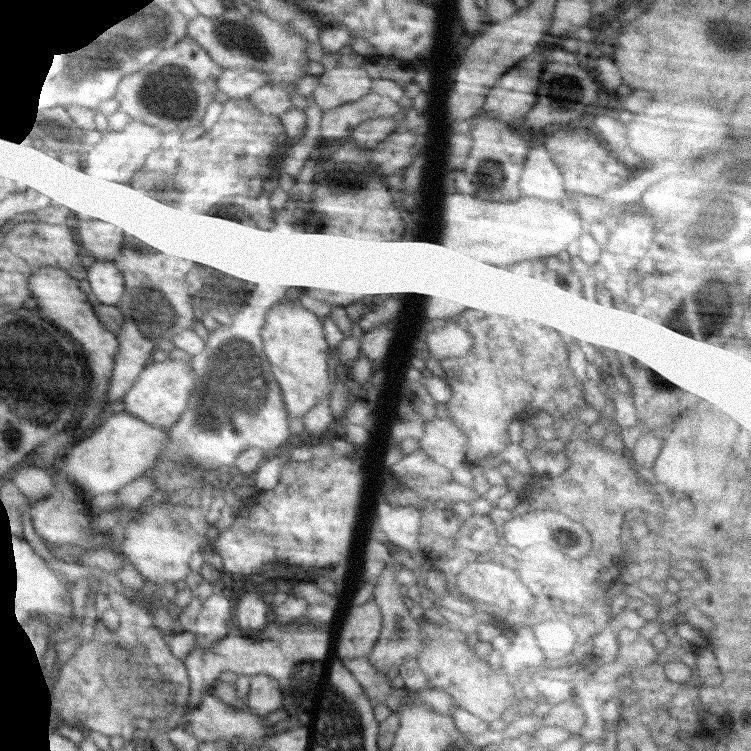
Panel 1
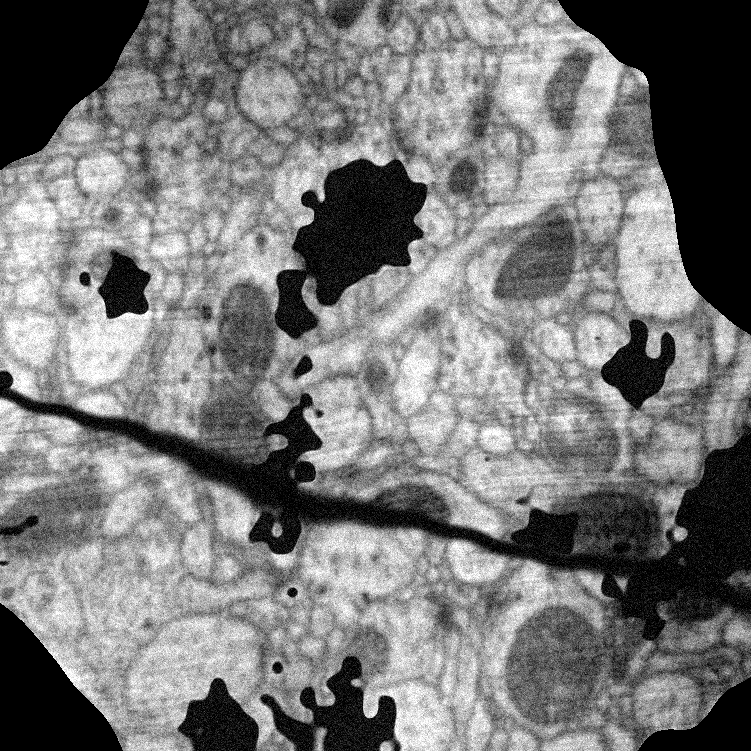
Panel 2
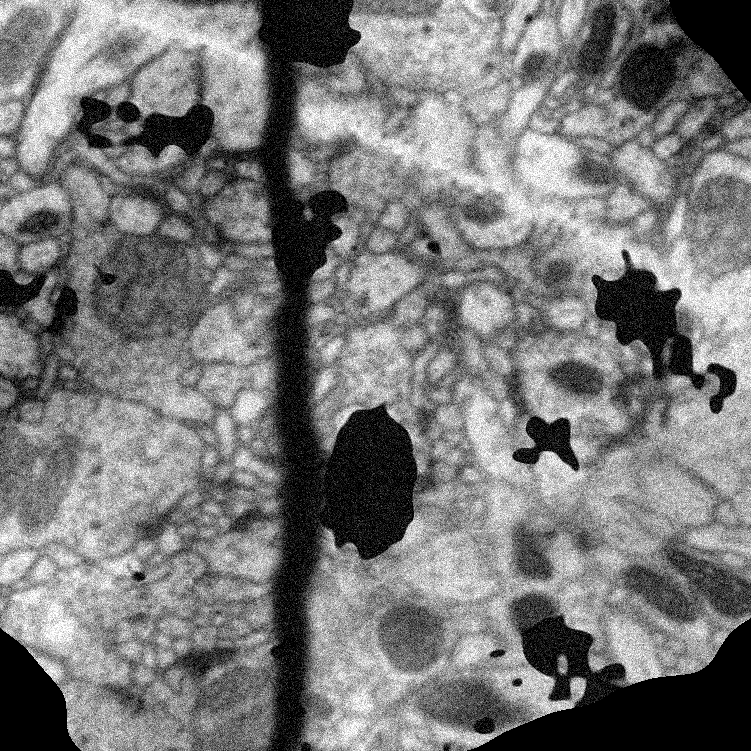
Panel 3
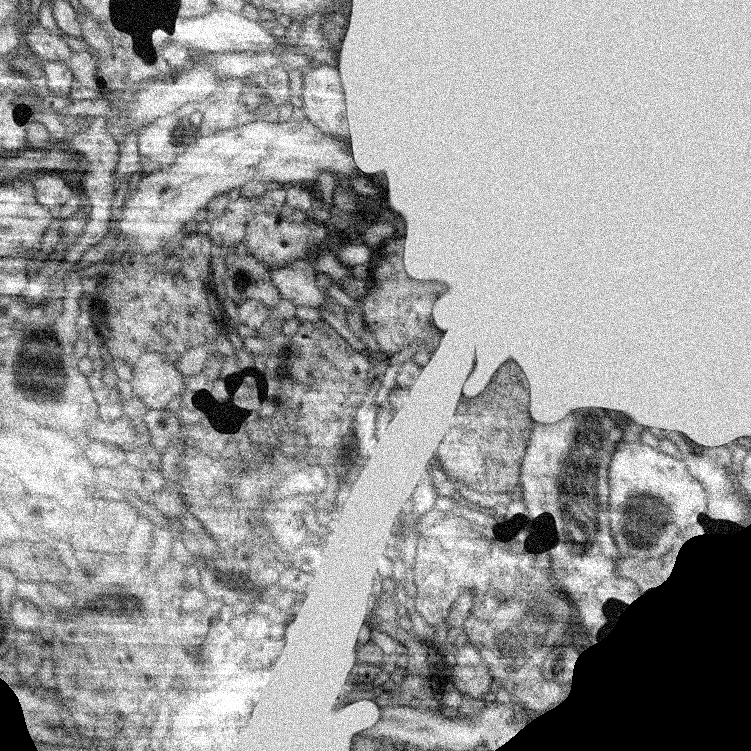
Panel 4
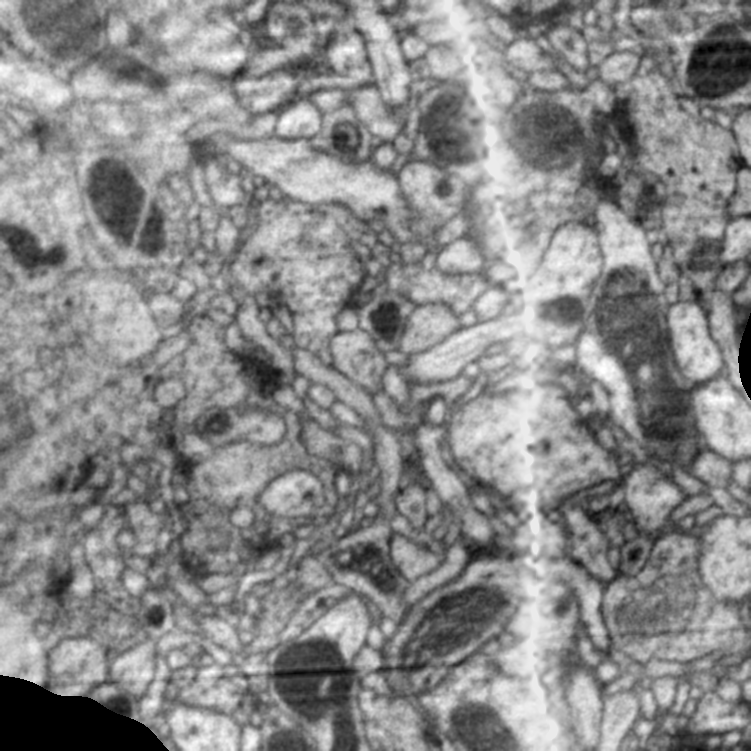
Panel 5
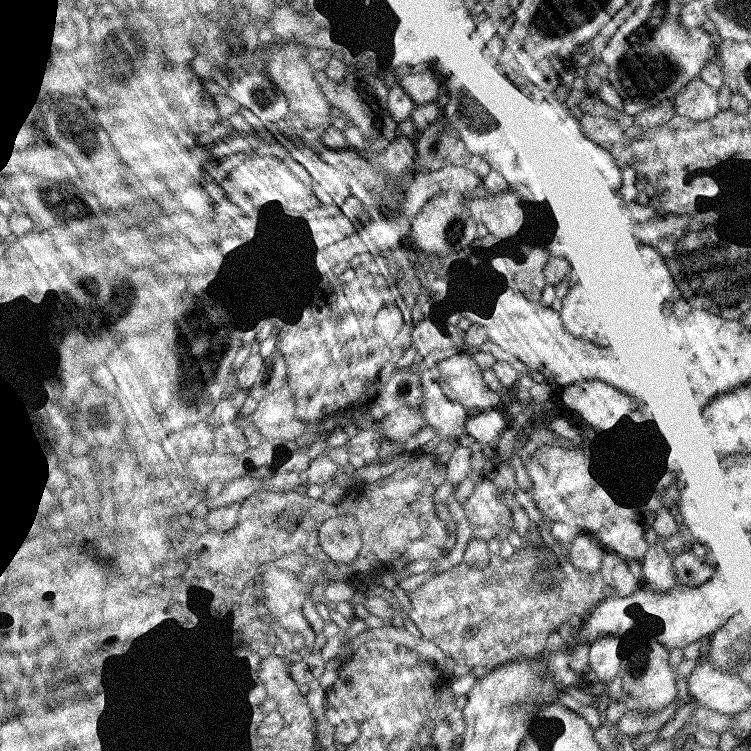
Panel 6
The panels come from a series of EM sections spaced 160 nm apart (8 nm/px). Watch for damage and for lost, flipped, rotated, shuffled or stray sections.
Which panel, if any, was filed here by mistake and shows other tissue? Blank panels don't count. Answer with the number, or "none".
2

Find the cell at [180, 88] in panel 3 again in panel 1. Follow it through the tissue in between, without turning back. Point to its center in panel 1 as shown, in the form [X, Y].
[159, 543]

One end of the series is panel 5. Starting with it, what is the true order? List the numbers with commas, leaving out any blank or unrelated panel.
5, 1, 4, 6, 3

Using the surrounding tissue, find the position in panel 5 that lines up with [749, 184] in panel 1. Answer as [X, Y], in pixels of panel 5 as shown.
[108, 81]

